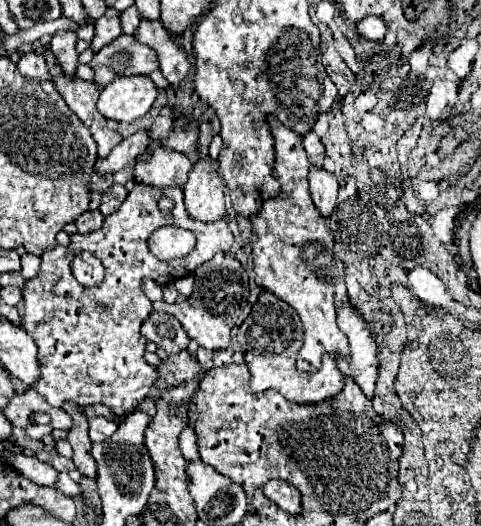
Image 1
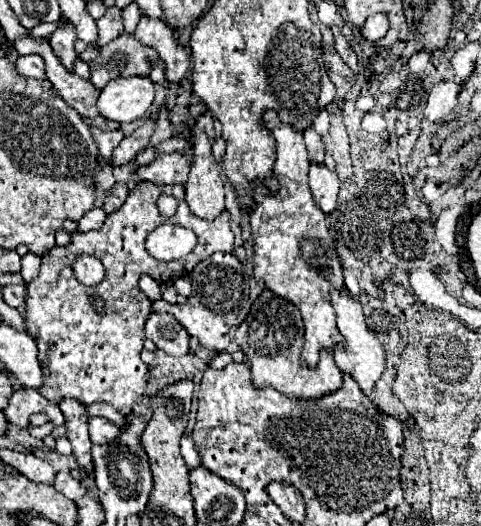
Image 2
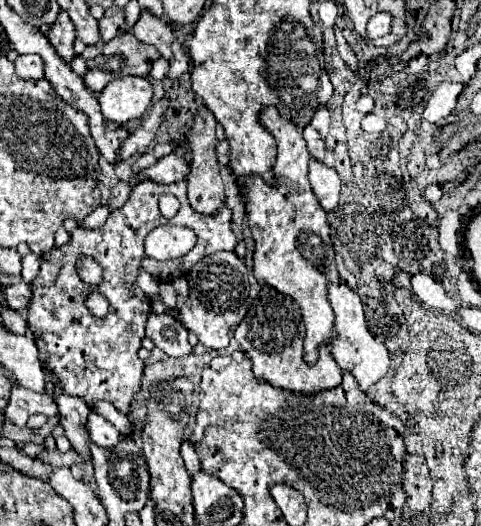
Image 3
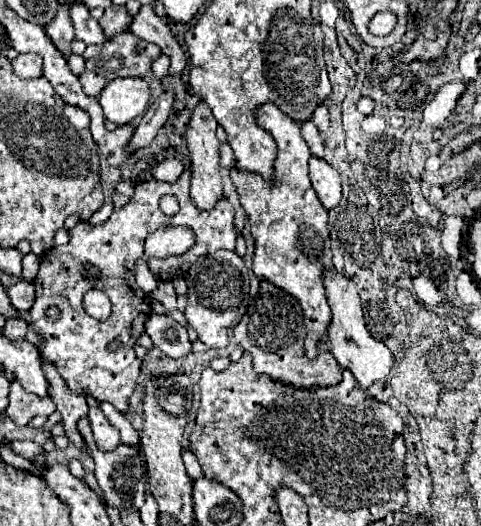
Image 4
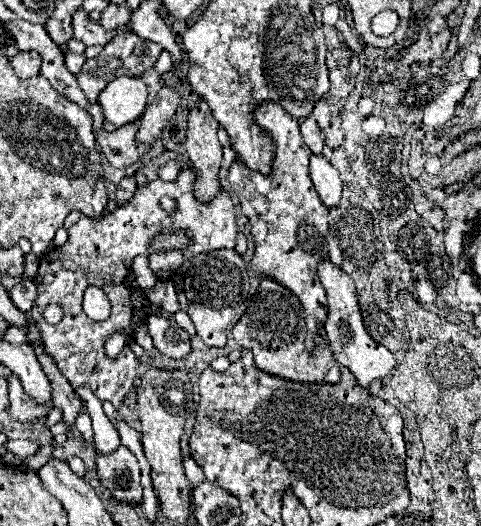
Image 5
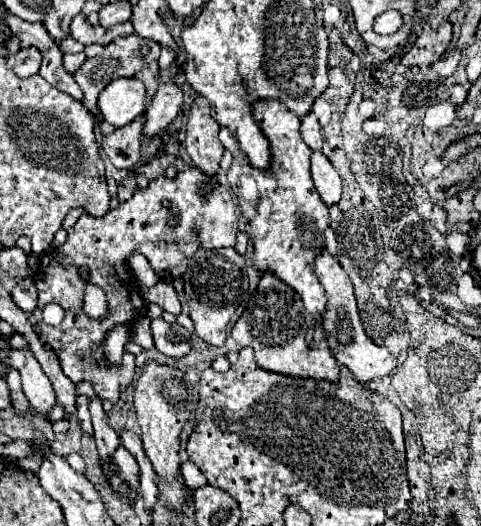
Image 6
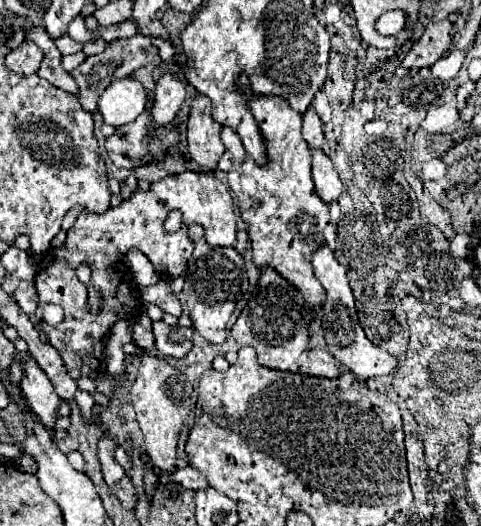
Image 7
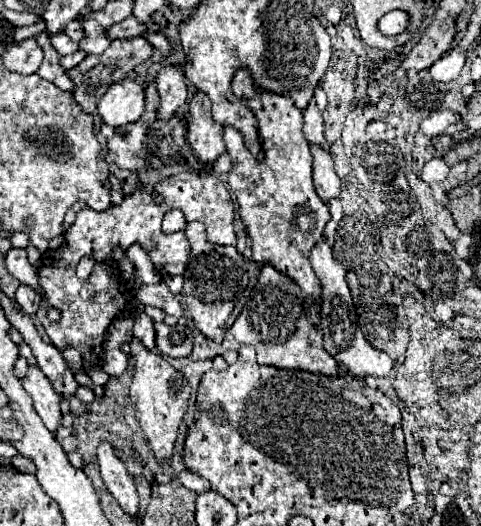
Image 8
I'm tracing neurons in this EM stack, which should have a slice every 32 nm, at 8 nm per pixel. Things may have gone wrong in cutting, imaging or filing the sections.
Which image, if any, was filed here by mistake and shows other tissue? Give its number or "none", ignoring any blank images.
none

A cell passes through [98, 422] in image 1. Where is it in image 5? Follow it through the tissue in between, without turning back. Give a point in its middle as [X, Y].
[106, 437]

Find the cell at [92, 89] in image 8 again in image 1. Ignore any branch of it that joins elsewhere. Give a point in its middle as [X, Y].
[125, 57]

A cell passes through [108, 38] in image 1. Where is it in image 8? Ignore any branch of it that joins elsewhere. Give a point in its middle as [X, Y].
[118, 11]

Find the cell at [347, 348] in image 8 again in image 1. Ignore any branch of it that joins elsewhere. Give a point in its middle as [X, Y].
[364, 368]

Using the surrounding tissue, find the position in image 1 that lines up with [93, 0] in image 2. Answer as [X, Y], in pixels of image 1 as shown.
[93, 0]

